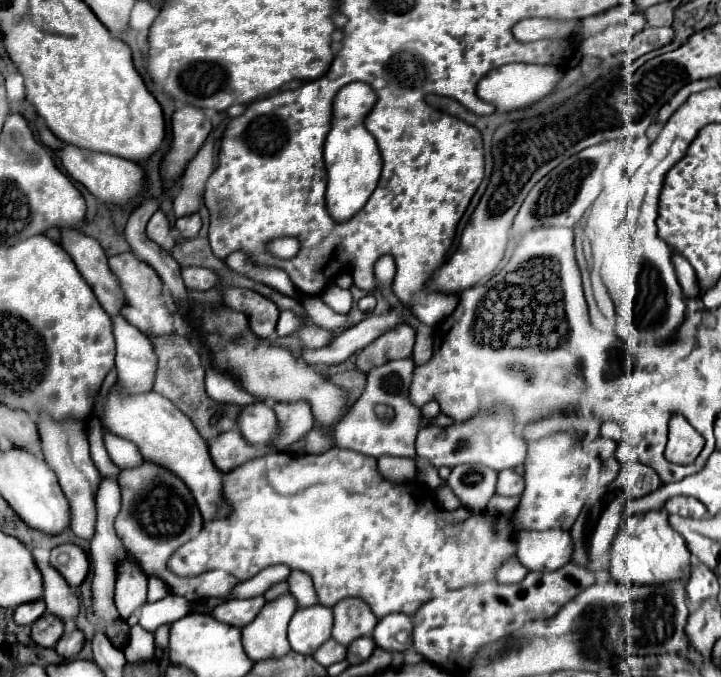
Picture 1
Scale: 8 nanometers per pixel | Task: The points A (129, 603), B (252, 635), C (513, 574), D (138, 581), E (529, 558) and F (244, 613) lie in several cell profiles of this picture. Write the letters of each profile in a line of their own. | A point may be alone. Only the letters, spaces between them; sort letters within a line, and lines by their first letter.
A D
B
C
E
F

